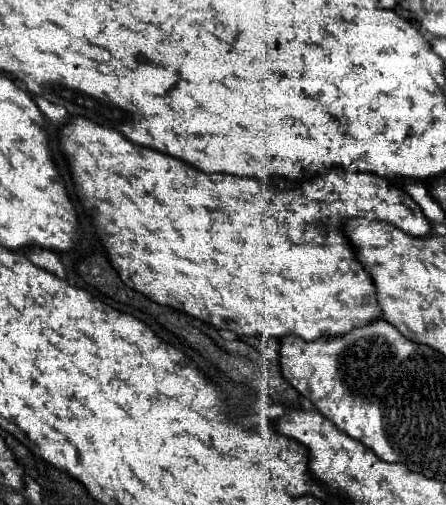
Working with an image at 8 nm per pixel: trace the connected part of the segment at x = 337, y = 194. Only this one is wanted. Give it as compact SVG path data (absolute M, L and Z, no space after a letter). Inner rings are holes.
M70 116L68 122L60 128L60 150L68 162L76 196L82 202L82 206L86 208L88 216L92 218L92 224L94 224L96 234L108 254L108 260L110 260L112 268L118 272L118 276L122 278L122 282L162 306L182 310L198 320L204 320L204 322L216 326L216 328L232 330L238 336L262 335L280 338L284 334L296 334L304 340L316 340L318 336L344 334L356 326L362 326L362 324L372 322L374 318L380 318L374 284L372 284L370 276L364 272L364 268L358 264L358 260L352 252L352 246L348 246L346 236L342 234L342 220L352 218L352 216L364 216L368 220L390 222L414 236L430 234L430 222L422 214L420 206L404 190L400 190L394 182L386 182L386 178L378 178L378 174L366 174L366 172L354 174L354 172L346 172L338 166L332 166L330 170L324 170L322 174L314 176L310 188L298 188L288 180L276 180L276 178L240 178L240 176L228 176L228 174L204 174L200 170L194 170L194 166L190 166L182 160L176 160L174 156L132 144L118 130L110 130L110 128L100 126L82 116Z

